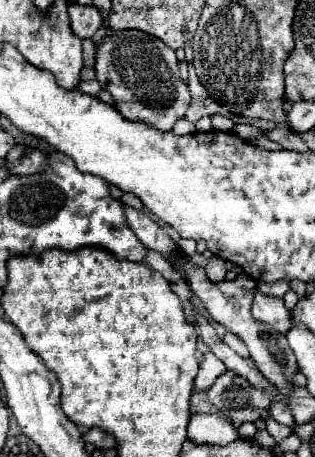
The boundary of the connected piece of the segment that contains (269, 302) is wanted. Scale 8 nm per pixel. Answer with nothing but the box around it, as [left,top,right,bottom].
[252,292,292,334]

